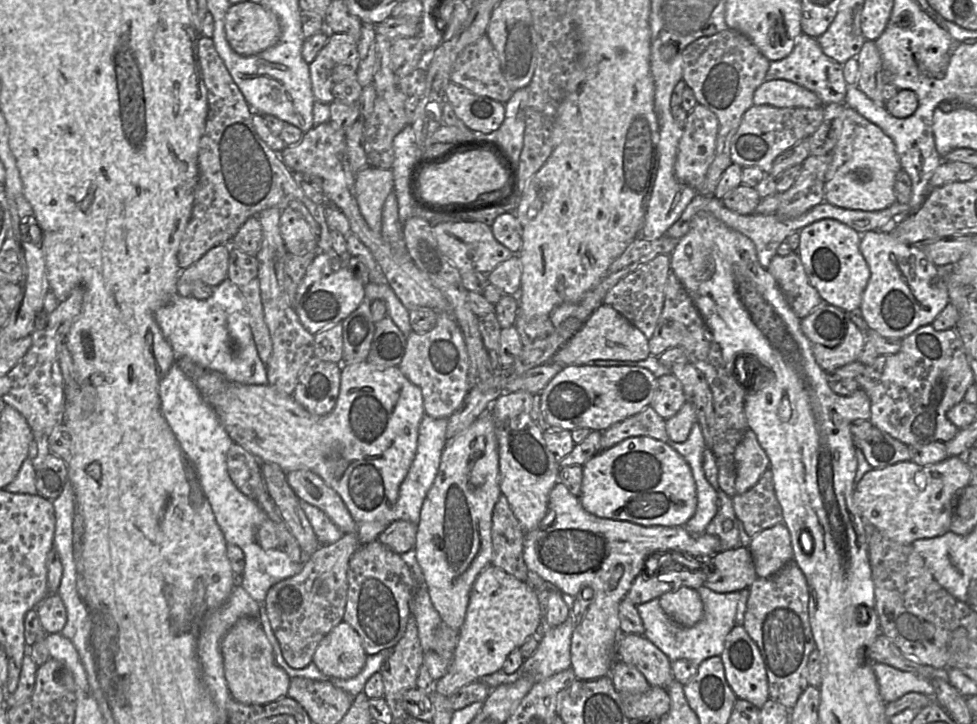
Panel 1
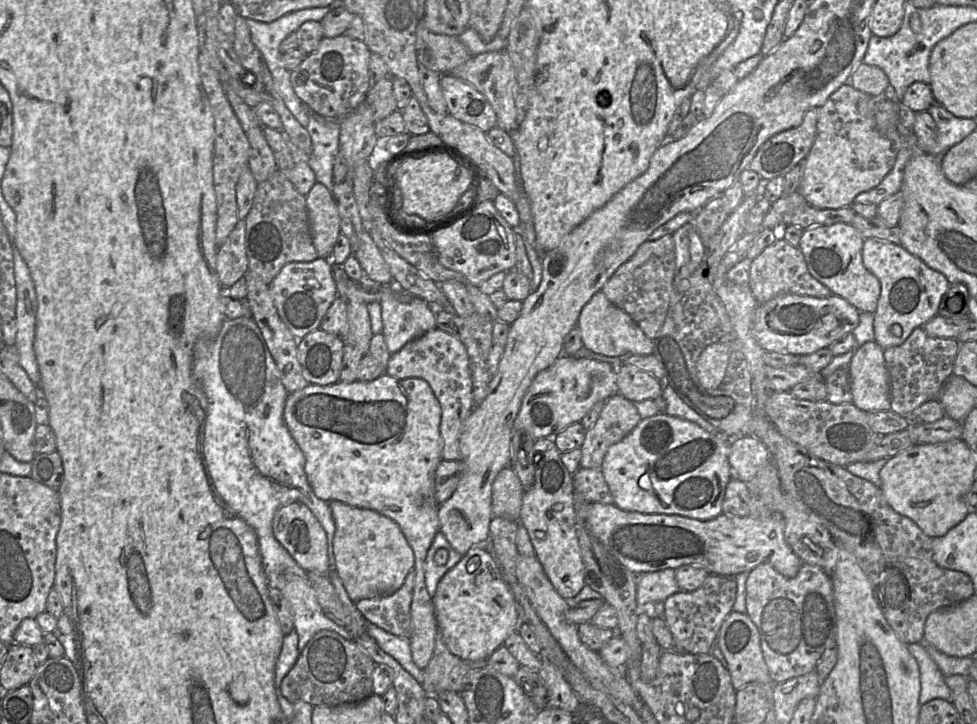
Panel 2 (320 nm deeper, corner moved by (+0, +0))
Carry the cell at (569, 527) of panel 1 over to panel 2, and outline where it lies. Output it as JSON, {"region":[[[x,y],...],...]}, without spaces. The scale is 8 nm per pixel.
{"region":[[[587,503],[586,524],[591,534],[627,569],[640,575],[665,569],[677,569],[691,565],[705,569],[709,574],[734,577],[739,573],[750,572],[762,563],[770,564],[787,578],[795,577],[803,562],[792,551],[785,540],[785,523],[776,514],[770,518],[735,517],[721,513],[711,520],[698,520],[681,515],[643,514],[625,511],[614,504]]]}

